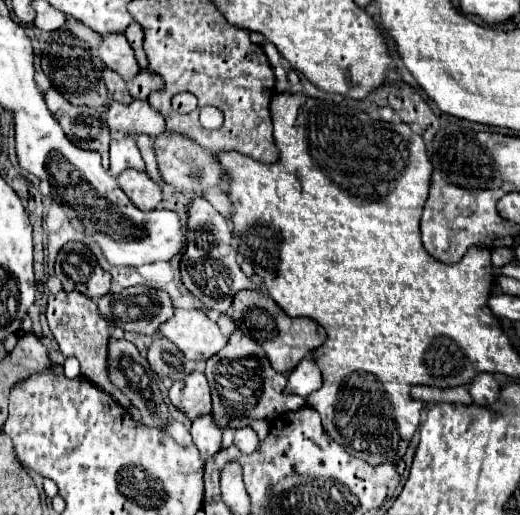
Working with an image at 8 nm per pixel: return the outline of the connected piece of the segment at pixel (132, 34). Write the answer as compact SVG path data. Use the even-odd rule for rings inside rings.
M132 22L126 31L126 38L128 38L128 42L132 44L132 48L134 48L134 52L136 52L136 60L138 60L138 64L140 64L140 68L144 70L146 66L148 66L148 60L146 60L146 54L144 54L144 48L142 48L142 40L144 40L144 33L142 28L140 28L140 24L138 22Z

